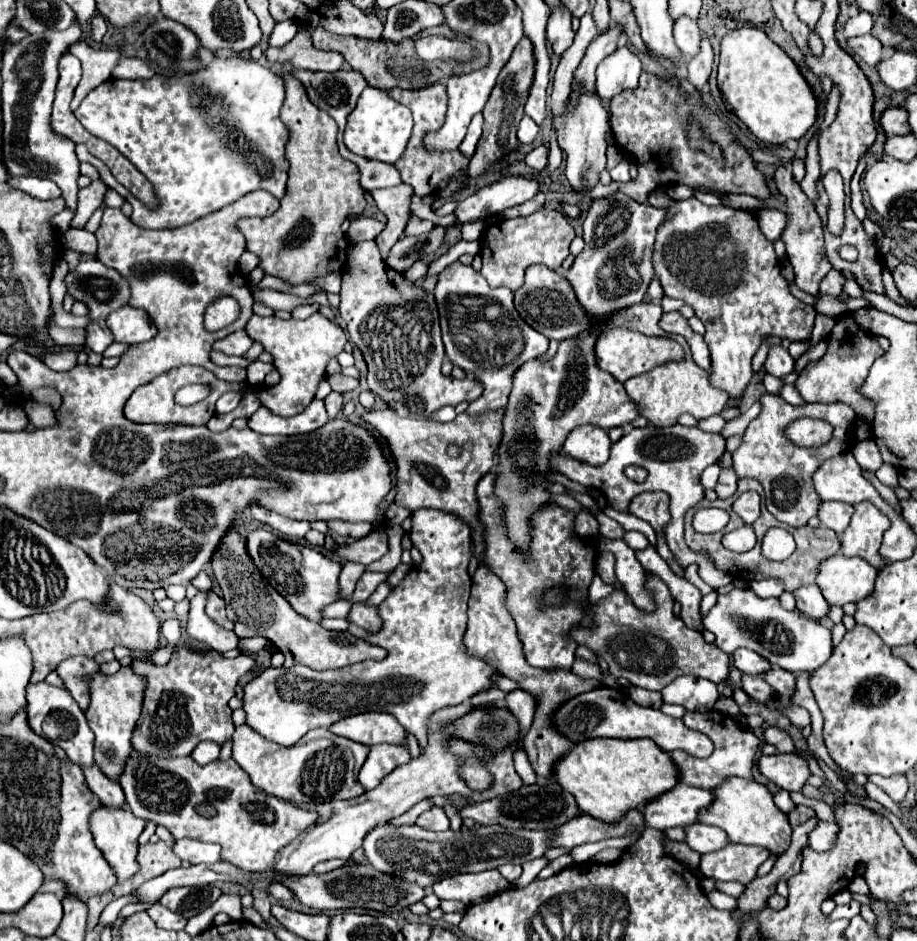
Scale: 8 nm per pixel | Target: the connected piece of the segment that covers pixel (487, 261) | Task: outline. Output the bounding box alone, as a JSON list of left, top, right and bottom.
[482,209,576,291]

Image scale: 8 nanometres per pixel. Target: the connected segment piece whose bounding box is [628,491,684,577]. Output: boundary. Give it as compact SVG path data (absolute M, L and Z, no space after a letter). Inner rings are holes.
M648 491L648 493L640 493L630 501L628 511L644 521L648 521L658 537L658 553L660 557L670 563L670 569L678 575L684 577L684 567L678 565L678 561L674 559L674 555L670 553L668 545L666 545L666 537L664 537L664 527L670 521L670 513L668 513L668 505L670 505L670 497L662 491Z

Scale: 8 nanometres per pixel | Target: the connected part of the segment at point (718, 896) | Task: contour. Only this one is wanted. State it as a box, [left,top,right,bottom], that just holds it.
[708,891,738,911]

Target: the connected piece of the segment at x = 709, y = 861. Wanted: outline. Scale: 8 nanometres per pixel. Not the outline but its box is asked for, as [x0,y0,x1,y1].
[700,843,770,885]

